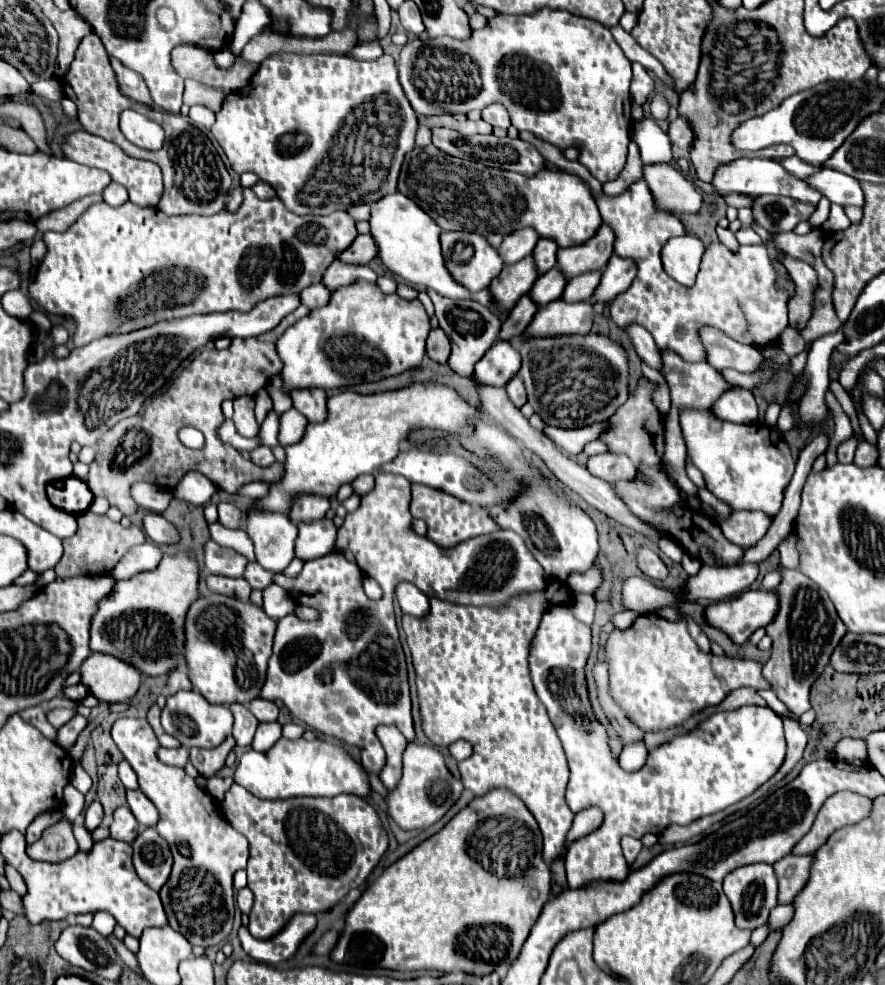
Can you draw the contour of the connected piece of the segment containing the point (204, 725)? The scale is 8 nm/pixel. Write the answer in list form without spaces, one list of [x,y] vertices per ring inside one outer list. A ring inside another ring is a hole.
[[[179,691],[167,697],[167,705],[161,713],[163,729],[177,737],[183,747],[217,747],[233,729],[233,715],[225,705],[211,705],[201,693],[197,691]]]

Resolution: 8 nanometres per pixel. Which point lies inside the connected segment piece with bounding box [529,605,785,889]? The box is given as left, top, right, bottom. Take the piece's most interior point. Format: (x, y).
(749, 741)

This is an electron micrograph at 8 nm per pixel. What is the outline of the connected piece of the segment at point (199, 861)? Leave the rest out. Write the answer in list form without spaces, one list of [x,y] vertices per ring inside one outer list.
[[[121,717],[113,723],[111,733],[119,751],[137,773],[141,791],[159,809],[157,831],[163,839],[167,839],[173,853],[173,871],[169,881],[159,891],[169,925],[179,931],[191,945],[213,947],[223,943],[233,929],[233,876],[235,871],[245,869],[247,865],[247,839],[227,823],[219,811],[217,799],[199,787],[183,767],[159,763],[159,741],[147,719]]]

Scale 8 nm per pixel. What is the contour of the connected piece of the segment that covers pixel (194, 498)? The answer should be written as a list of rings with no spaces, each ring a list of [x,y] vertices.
[[[189,471],[179,485],[173,489],[173,495],[179,499],[185,499],[193,505],[205,505],[213,493],[217,491],[217,487],[199,471]]]

